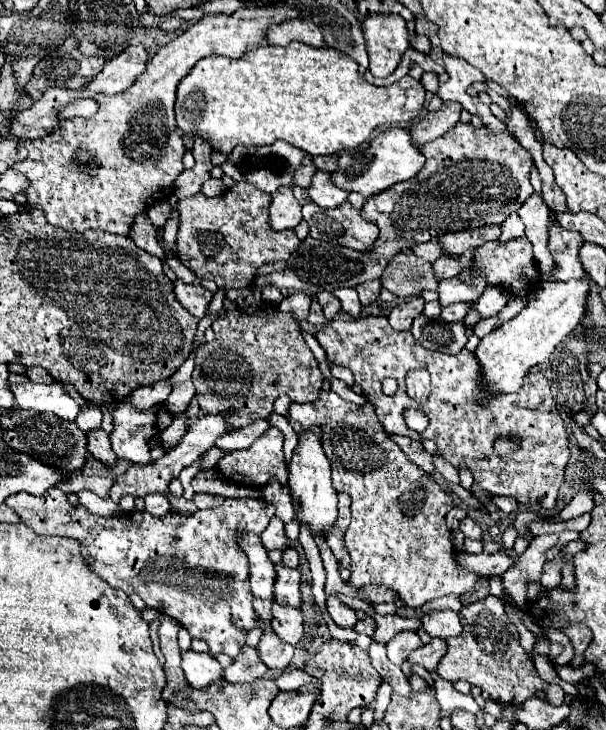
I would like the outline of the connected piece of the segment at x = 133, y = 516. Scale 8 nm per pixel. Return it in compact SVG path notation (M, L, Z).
M58 488L46 490L40 498L26 492L18 492L8 496L4 504L8 504L20 516L20 520L36 534L76 538L82 546L82 556L86 564L104 582L108 582L112 588L122 588L126 594L134 592L146 602L148 608L160 610L162 614L176 618L192 638L204 640L214 656L218 652L224 652L230 658L236 658L244 646L248 630L256 626L252 592L248 586L248 558L246 554L242 554L236 542L236 530L262 534L262 530L274 516L274 506L264 500L228 498L224 504L210 510L198 510L192 516L180 516L170 512L164 518L154 518L148 512L130 512L114 518L102 518L88 512L84 506L72 506L66 500L66 494Z

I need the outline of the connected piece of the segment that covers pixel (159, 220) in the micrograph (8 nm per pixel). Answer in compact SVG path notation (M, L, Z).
M154 202L146 212L148 212L148 218L152 220L152 224L156 228L160 228L166 224L166 220L170 216L170 204L168 202Z

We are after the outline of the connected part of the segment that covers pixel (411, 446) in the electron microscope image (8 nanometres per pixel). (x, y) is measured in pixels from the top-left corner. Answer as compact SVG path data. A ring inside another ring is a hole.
M390 436L400 448L402 452L406 452L406 456L416 462L420 468L424 468L426 472L434 472L434 462L432 462L432 456L424 450L424 446L418 442L418 440L412 440L412 438L406 438L406 436Z

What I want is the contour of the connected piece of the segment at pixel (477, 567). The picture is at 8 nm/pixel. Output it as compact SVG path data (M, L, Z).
M504 550L488 554L458 554L458 564L466 570L474 570L480 576L486 574L494 574L494 576L502 576L508 568L512 568L516 564L516 560L512 556L508 556Z

